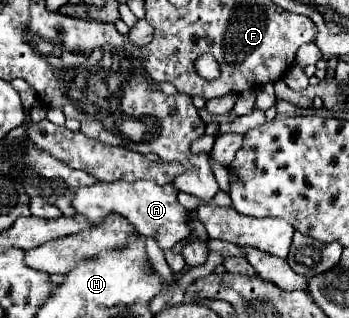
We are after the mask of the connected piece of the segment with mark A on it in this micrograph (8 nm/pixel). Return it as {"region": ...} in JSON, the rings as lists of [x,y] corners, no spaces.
{"region":[[[115,180],[115,182],[95,182],[91,186],[81,188],[75,194],[73,200],[73,210],[75,214],[85,216],[91,224],[99,224],[107,214],[115,212],[127,218],[141,236],[153,236],[159,240],[159,246],[163,250],[173,248],[177,242],[185,240],[189,234],[187,228],[187,210],[177,204],[177,188],[173,184],[153,184],[151,180],[137,180],[137,182],[125,182],[125,180]]]}

